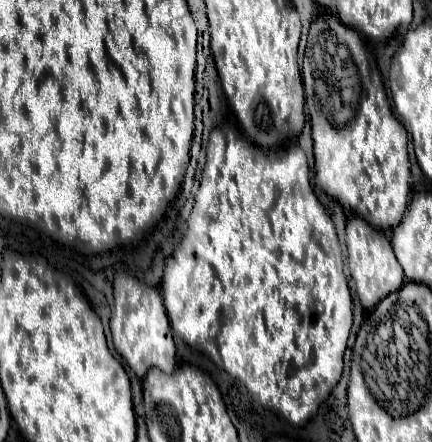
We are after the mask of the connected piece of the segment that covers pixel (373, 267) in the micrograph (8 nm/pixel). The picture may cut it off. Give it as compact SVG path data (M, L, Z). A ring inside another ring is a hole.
M353 215L347 221L347 259L351 277L357 287L357 295L365 309L373 309L373 305L377 305L377 301L381 301L385 293L391 293L393 289L399 289L405 283L403 269L393 253L389 239L359 215Z

